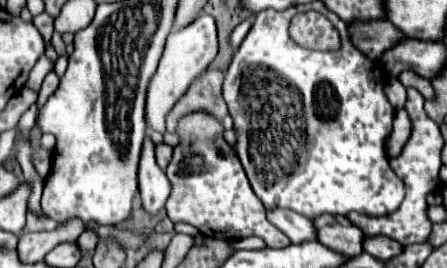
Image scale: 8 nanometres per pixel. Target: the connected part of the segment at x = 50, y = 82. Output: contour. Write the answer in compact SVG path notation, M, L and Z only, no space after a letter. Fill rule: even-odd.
M52 70L45 79L43 80L41 89L38 94L37 105L38 105L38 115L43 105L46 103L47 99L50 95L55 92L58 88L60 82L60 78L57 76L56 72Z

